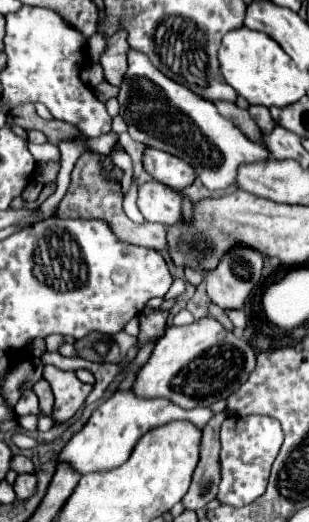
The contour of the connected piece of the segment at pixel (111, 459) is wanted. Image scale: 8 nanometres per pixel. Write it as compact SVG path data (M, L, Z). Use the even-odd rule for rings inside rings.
M132 386L126 390L116 390L108 400L100 404L100 408L92 412L90 420L84 424L84 428L78 434L74 434L74 438L60 452L58 460L70 462L82 474L112 470L130 458L138 438L146 434L146 430L152 430L154 426L162 426L170 420L192 420L194 424L198 424L200 430L203 430L213 415L214 412L207 407L182 410L180 406L164 398L138 398Z

